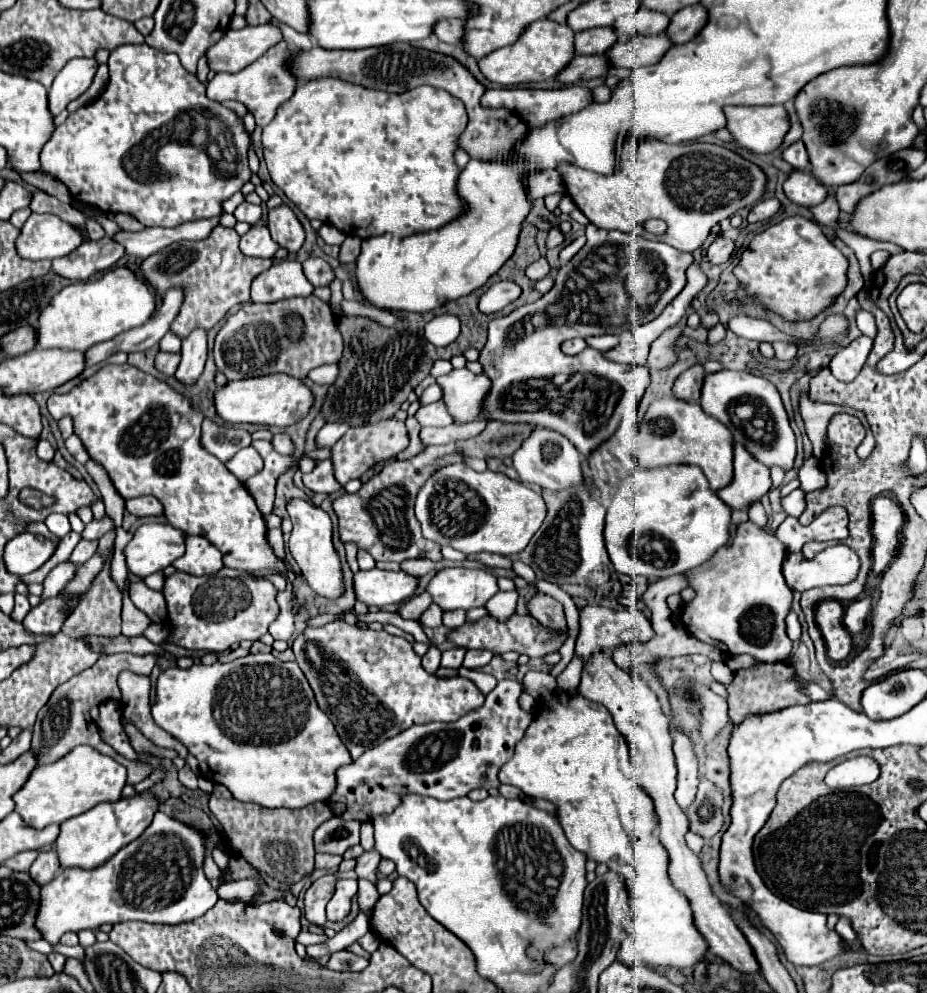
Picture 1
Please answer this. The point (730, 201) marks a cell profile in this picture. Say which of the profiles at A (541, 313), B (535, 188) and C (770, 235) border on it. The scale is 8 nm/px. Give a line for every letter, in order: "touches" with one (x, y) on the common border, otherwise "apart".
A: touches (640, 236)
B: touches (563, 180)
C: apart

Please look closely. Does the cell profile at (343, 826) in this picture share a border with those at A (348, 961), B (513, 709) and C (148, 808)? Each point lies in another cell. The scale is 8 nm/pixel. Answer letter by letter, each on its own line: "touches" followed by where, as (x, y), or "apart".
A: apart
B: touches (347, 819)
C: apart

